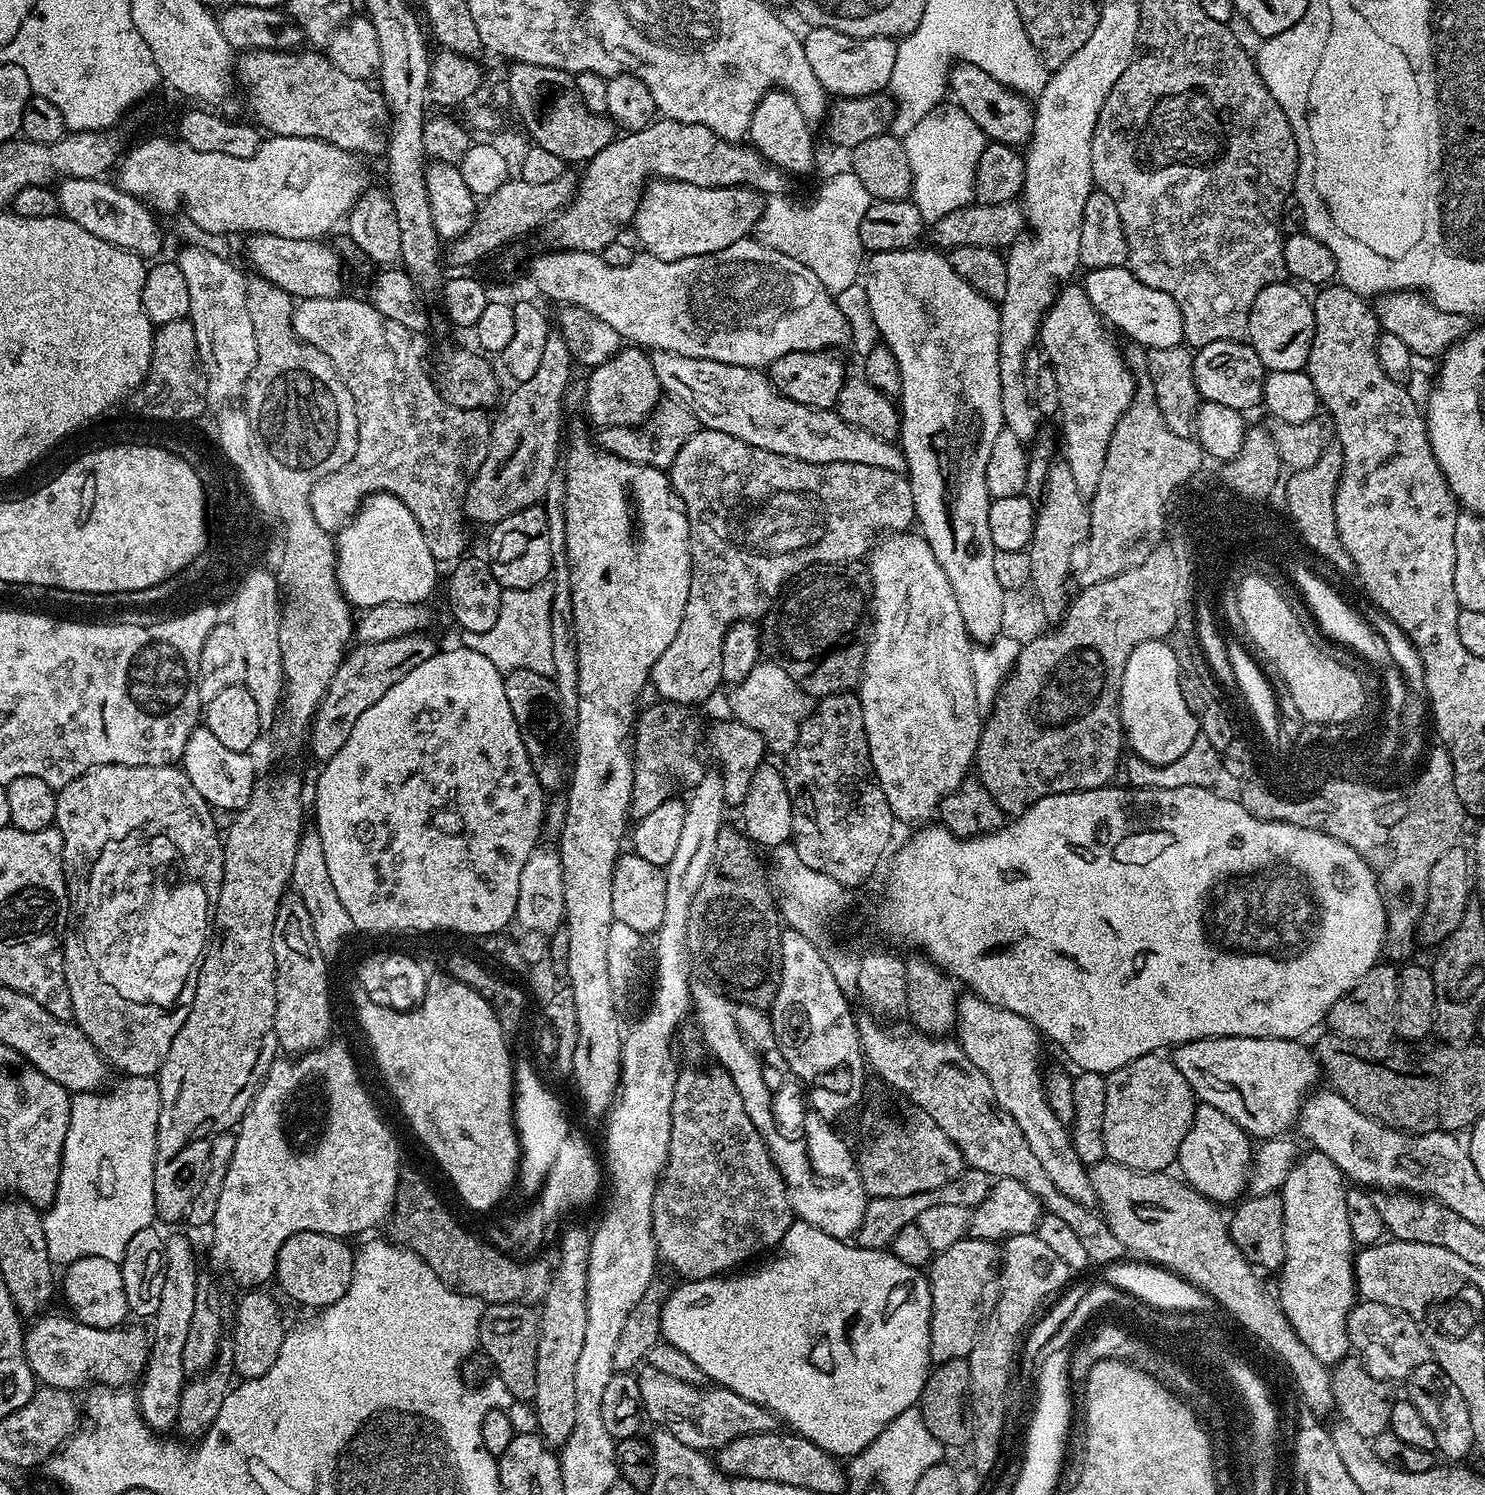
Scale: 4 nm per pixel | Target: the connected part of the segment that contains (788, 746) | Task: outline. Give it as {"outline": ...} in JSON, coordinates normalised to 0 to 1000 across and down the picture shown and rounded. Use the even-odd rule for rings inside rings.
{"outline":[[[512,441],[512,443],[500,454],[492,461],[490,466],[490,471],[493,473],[492,478],[498,484],[505,486],[505,488],[510,488],[510,491],[514,494],[515,498],[526,504],[530,504],[533,502],[536,498],[536,494],[539,490],[539,487],[541,485],[541,481],[547,476],[547,469],[532,454],[532,451],[528,447],[528,445],[519,441]]]}

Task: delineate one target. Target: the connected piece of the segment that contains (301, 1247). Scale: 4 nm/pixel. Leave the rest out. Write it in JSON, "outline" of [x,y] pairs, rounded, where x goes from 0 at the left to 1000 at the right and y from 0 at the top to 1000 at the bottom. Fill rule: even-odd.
{"outline":[[[201,824],[193,828],[193,831],[190,831],[190,836],[187,836],[185,858],[189,858],[189,863],[195,869],[200,870],[201,872],[205,872],[207,875],[213,875],[212,876],[222,875],[223,872],[228,871],[228,868],[230,868],[230,866],[233,866],[233,863],[236,860],[238,837],[236,834],[234,835],[234,831],[234,829],[228,827],[214,825],[213,824]]]}

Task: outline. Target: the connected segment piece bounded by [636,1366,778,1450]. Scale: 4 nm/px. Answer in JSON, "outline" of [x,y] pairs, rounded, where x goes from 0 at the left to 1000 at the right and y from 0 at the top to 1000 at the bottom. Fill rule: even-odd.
{"outline":[[[434,914],[428,920],[430,932],[432,932],[434,947],[442,953],[442,956],[452,959],[465,969],[472,970],[484,970],[500,961],[519,958],[524,951],[520,945],[513,940],[500,935],[500,932],[494,932],[494,930],[484,927],[465,927],[462,924],[457,924],[457,922],[451,922],[451,919],[446,919],[446,916]]]}

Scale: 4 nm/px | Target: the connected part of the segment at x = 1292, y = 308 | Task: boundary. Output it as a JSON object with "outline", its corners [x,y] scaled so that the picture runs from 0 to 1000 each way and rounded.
{"outline":[[[870,189],[856,190],[847,194],[847,199],[844,199],[844,205],[842,205],[839,227],[854,249],[877,249],[880,247],[882,231],[885,229],[885,207],[884,201],[878,199],[875,194]]]}

